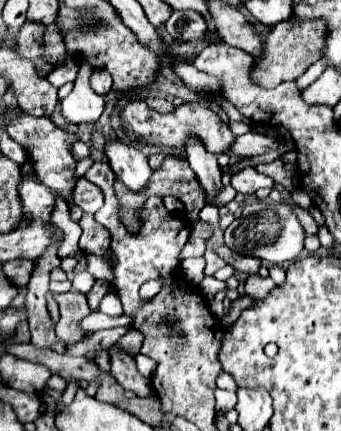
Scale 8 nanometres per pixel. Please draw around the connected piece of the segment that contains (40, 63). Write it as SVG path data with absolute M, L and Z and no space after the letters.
M26 21L18 39L16 39L16 49L22 57L30 59L36 67L36 71L40 75L48 75L52 71L52 65L50 61L46 61L42 57L42 35L44 35L44 25L38 25L38 23L30 23Z

